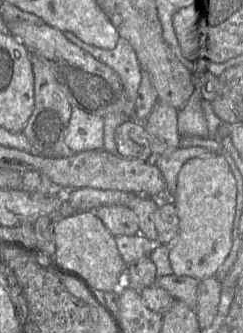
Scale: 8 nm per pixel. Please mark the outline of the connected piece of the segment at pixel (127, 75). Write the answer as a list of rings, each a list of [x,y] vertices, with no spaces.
[[[70,31],[64,32],[64,35],[69,41],[111,67],[119,75],[129,101],[135,104],[141,82],[141,65],[128,40],[119,37],[114,48],[103,49],[85,43]]]

